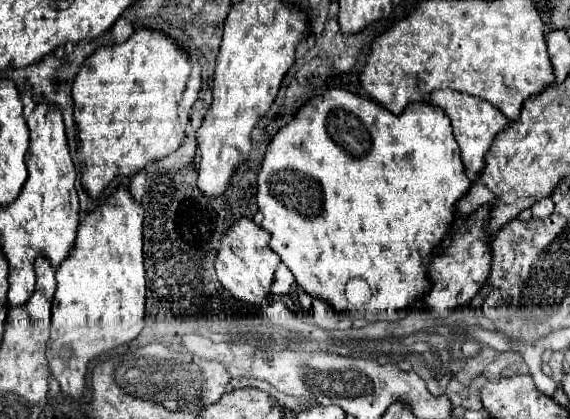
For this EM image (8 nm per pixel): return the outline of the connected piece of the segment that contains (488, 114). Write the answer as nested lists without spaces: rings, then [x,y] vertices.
[[[435,90],[429,96],[429,102],[433,106],[439,106],[453,124],[453,134],[461,150],[461,160],[465,164],[465,170],[471,174],[479,174],[485,168],[485,154],[491,148],[495,136],[509,124],[509,120],[489,102],[475,98],[471,94],[461,94],[455,90]]]

